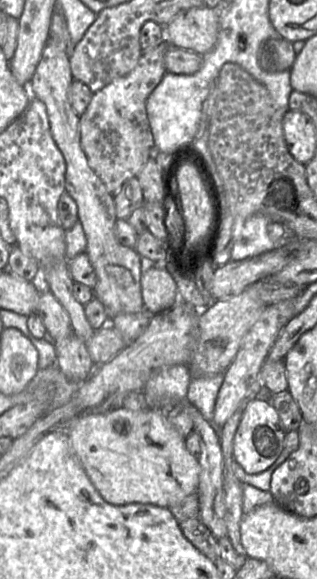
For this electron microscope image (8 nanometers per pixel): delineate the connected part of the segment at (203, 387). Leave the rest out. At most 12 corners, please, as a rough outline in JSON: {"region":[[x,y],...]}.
{"region":[[224,373],[192,378],[186,400],[213,422]]}

